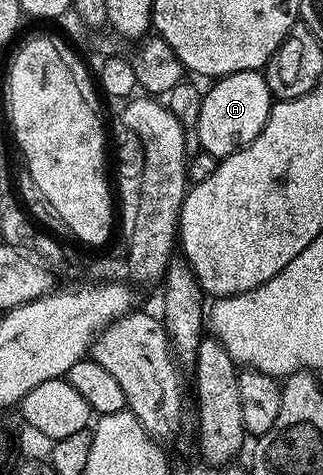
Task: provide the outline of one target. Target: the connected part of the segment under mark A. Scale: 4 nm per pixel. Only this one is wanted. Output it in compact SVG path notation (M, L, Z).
M258 70L226 74L209 86L212 87L203 91L202 112L195 129L200 137L200 148L219 160L256 139L258 132L264 130L274 99L267 77Z

